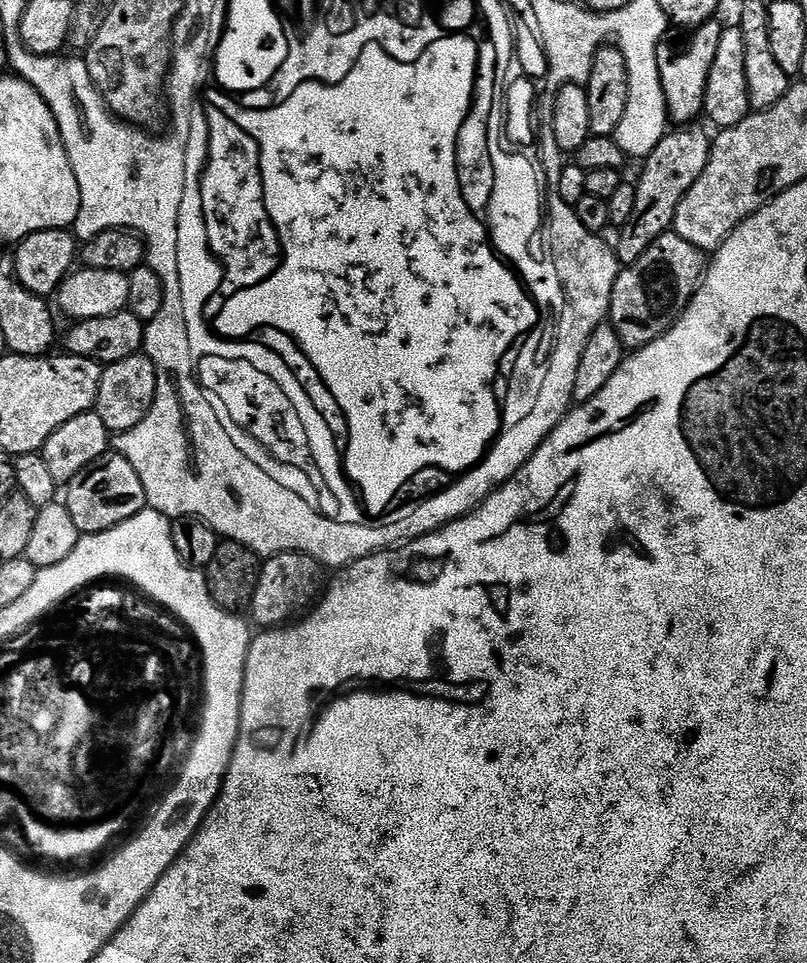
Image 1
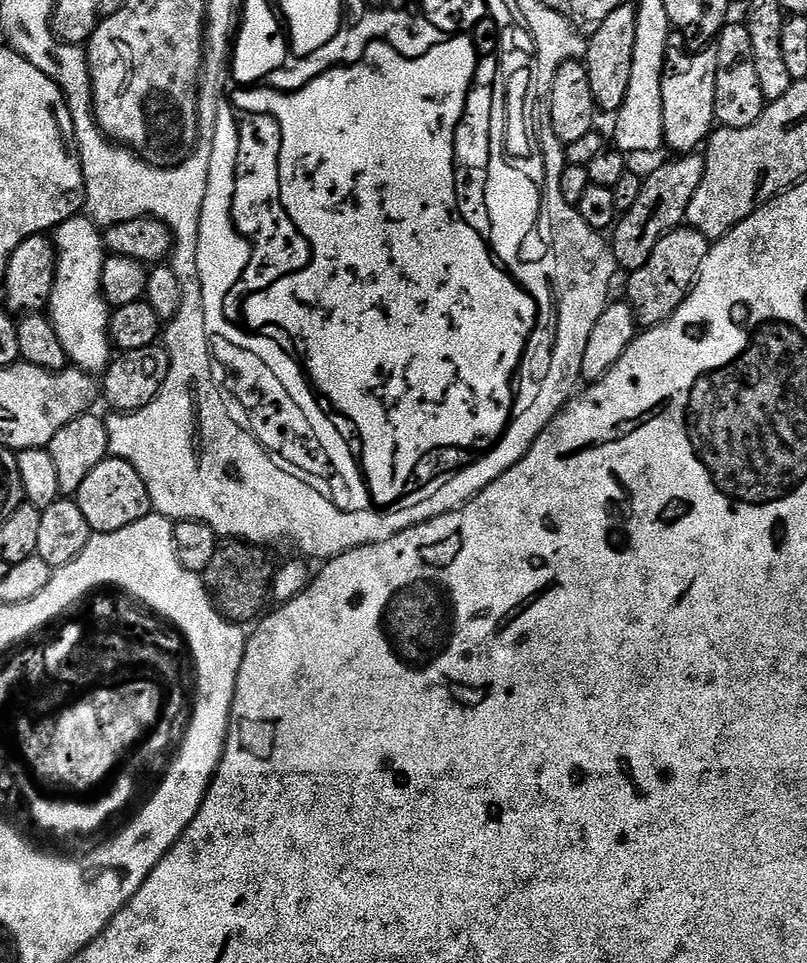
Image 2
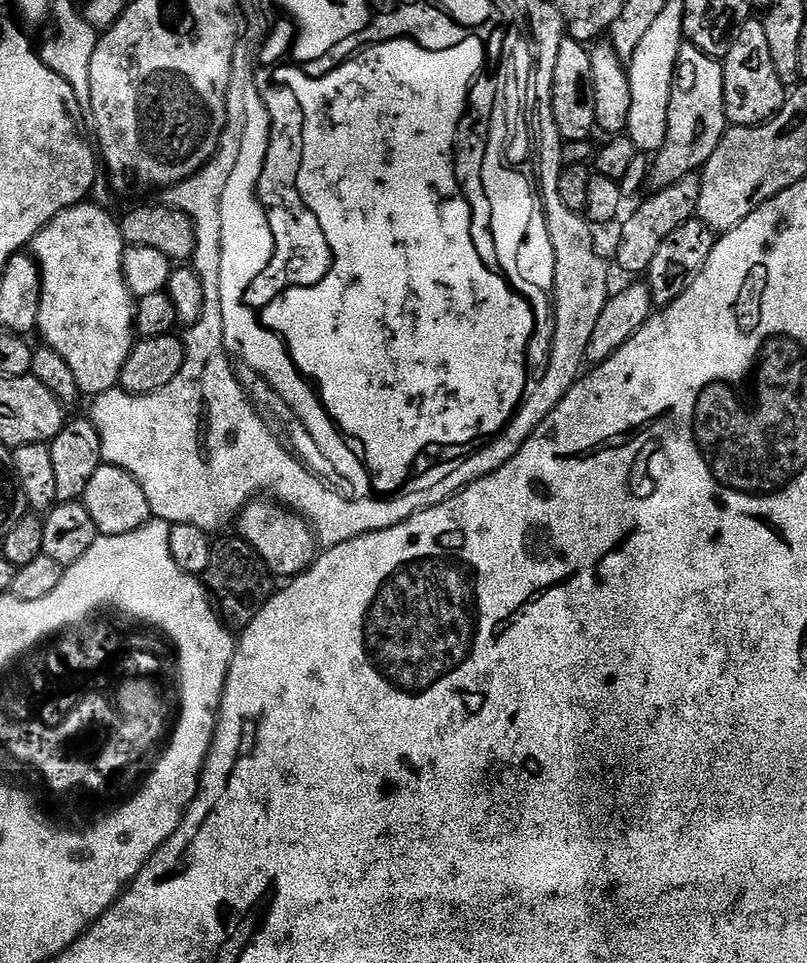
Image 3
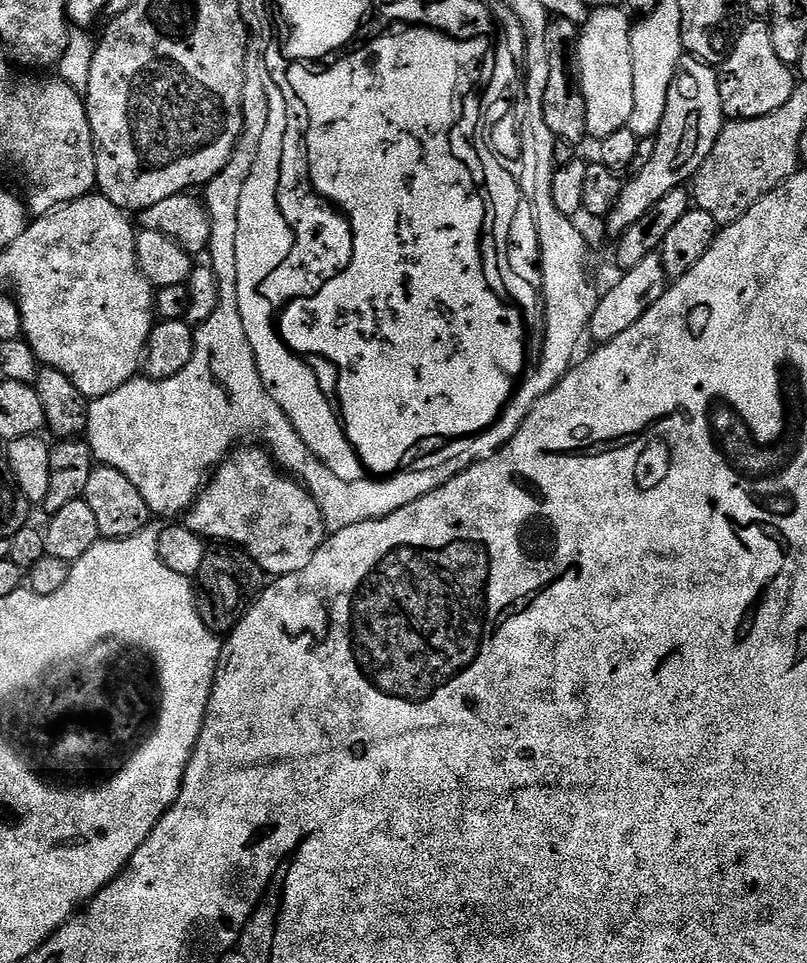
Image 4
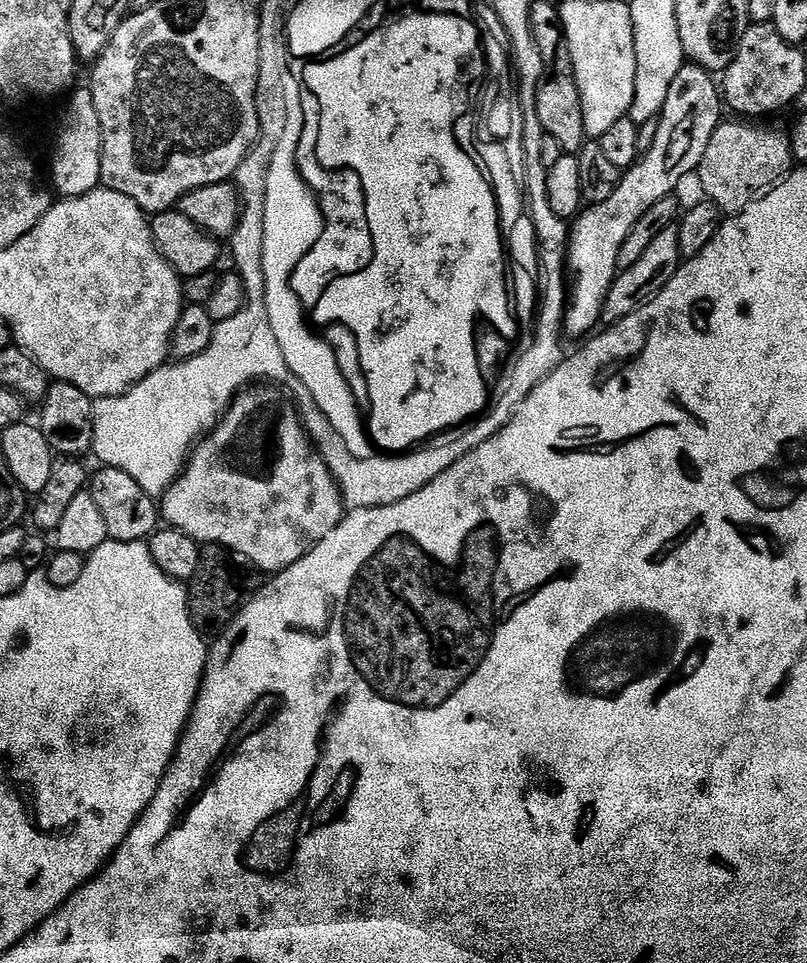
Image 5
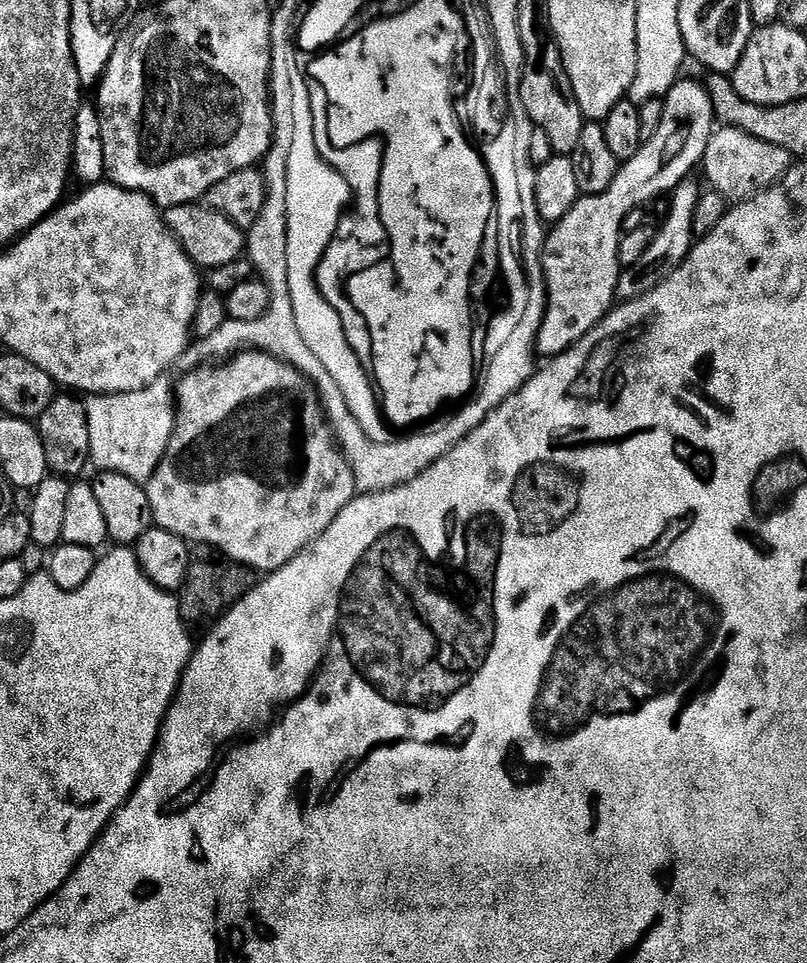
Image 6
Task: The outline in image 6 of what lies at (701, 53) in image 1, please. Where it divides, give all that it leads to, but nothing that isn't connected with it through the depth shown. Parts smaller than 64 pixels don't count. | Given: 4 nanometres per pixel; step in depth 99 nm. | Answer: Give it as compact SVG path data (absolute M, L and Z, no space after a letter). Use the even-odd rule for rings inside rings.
M681 78L677 80L676 85L673 86L667 96L663 97L664 109L662 110L662 126L658 126L658 134L654 134L654 138L650 138L646 141L643 148L635 156L633 160L623 161L622 167L619 172L616 173L614 182L610 186L610 190L606 190L602 194L597 196L586 196L581 195L580 199L577 200L576 205L570 210L570 214L566 214L566 218L562 218L557 222L551 229L552 232L548 236L548 241L544 244L544 257L542 257L542 263L544 266L544 286L548 290L548 305L544 311L544 321L540 327L540 333L536 339L536 352L539 353L541 357L551 358L553 356L560 356L567 348L572 348L578 341L581 340L590 330L594 330L596 325L612 311L614 307L614 301L616 300L616 287L620 281L622 275L622 265L620 263L620 238L622 233L625 231L626 223L624 224L624 219L631 214L632 208L640 208L643 204L648 204L651 200L656 200L660 195L671 194L674 189L677 188L683 182L683 180L689 179L693 175L692 171L697 171L698 165L704 159L704 151L706 146L710 142L712 133L714 131L714 117L712 115L712 103L708 97L707 87L703 83L700 84L696 80L687 80L687 78Z

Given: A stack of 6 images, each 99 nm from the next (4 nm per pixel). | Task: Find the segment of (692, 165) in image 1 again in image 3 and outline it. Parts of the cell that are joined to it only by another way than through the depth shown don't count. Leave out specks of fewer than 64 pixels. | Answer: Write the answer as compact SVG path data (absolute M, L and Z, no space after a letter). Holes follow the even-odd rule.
M691 172L684 178L665 188L655 189L628 217L623 217L624 225L620 228L620 241L616 244L616 264L624 272L647 273L650 262L654 262L654 254L658 254L658 246L682 226L682 222L696 216L698 194L700 193L700 177Z

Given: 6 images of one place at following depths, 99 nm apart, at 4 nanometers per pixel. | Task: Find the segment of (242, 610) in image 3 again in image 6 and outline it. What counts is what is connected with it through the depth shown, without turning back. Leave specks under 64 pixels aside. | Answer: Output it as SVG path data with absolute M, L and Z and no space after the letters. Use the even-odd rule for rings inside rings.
M198 544L191 549L192 561L186 574L184 587L178 593L180 617L185 625L205 624L211 626L223 618L231 608L258 583L253 569L237 560L231 560L225 552L211 548L209 544Z

